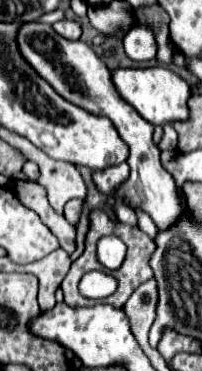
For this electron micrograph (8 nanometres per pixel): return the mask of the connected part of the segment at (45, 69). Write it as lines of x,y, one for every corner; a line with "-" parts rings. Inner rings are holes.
23,23
17,31
17,45
23,55
23,59
37,71
39,77
43,77
63,99
87,109
95,115
105,115
113,121
117,127
121,139
129,145
131,155
127,159
127,165
131,167
131,175
127,179
127,187
123,187
123,195
131,199
131,203
139,203
143,211
151,215
157,229
167,229
175,221
179,221
179,215
183,215
183,205
175,187
173,177
163,169
159,161
159,147
153,143
153,125
147,123
127,101
121,99
117,93
111,71
107,65
97,57
97,53
85,45
83,41
69,41
63,39
53,31
51,25
45,23
-
45,53
57,53
55,57
47,57

